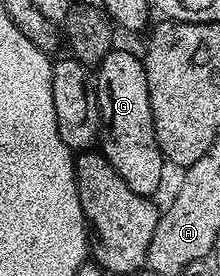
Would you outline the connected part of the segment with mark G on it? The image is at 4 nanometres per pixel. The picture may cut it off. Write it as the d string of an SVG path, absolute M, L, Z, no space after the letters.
M110 50L95 68L95 93L97 115L101 121L100 153L105 155L111 168L123 176L123 184L127 184L131 192L156 195L156 190L161 186L161 177L165 174L167 159L161 153L155 136L144 61L129 50Z

